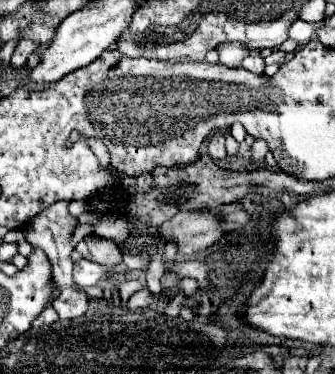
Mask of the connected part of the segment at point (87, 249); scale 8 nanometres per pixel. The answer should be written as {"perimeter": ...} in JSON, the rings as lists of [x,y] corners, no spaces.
{"perimeter":[[[106,238],[84,240],[84,244],[78,246],[78,252],[86,260],[92,260],[92,262],[98,262],[98,264],[106,264],[106,266],[122,262],[120,248],[112,240],[106,240]]]}

